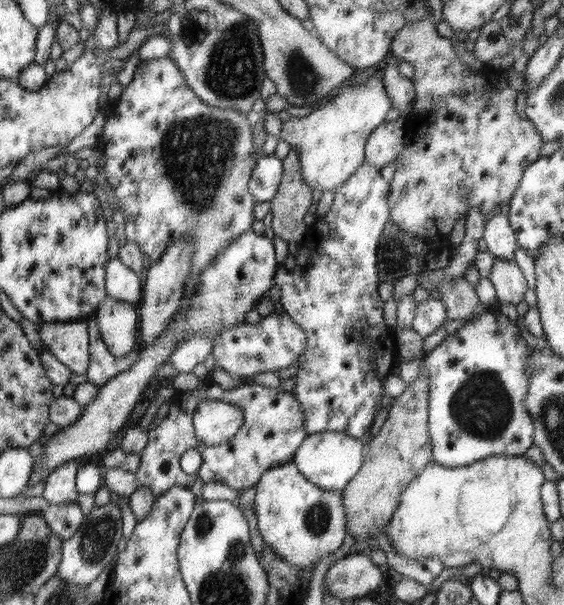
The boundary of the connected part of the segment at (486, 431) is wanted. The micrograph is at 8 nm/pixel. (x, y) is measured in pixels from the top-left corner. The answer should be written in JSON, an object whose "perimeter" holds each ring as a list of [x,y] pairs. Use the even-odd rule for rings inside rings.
{"perimeter":[[[491,307],[480,308],[476,319],[472,315],[464,327],[424,354],[419,371],[429,377],[433,462],[453,468],[492,456],[524,456],[534,435],[525,402],[531,354],[520,329]]]}

